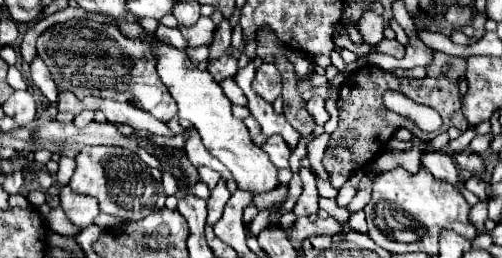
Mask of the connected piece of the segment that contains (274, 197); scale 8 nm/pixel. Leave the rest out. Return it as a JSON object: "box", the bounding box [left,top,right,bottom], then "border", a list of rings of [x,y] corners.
{"box":[252,185,288,229],"border":[[[282,185],[282,187],[278,187],[276,191],[270,191],[270,193],[256,195],[256,197],[254,197],[252,203],[258,207],[258,211],[270,211],[268,229],[280,227],[280,213],[278,213],[278,209],[284,205],[286,197],[288,197],[288,185]]]}

